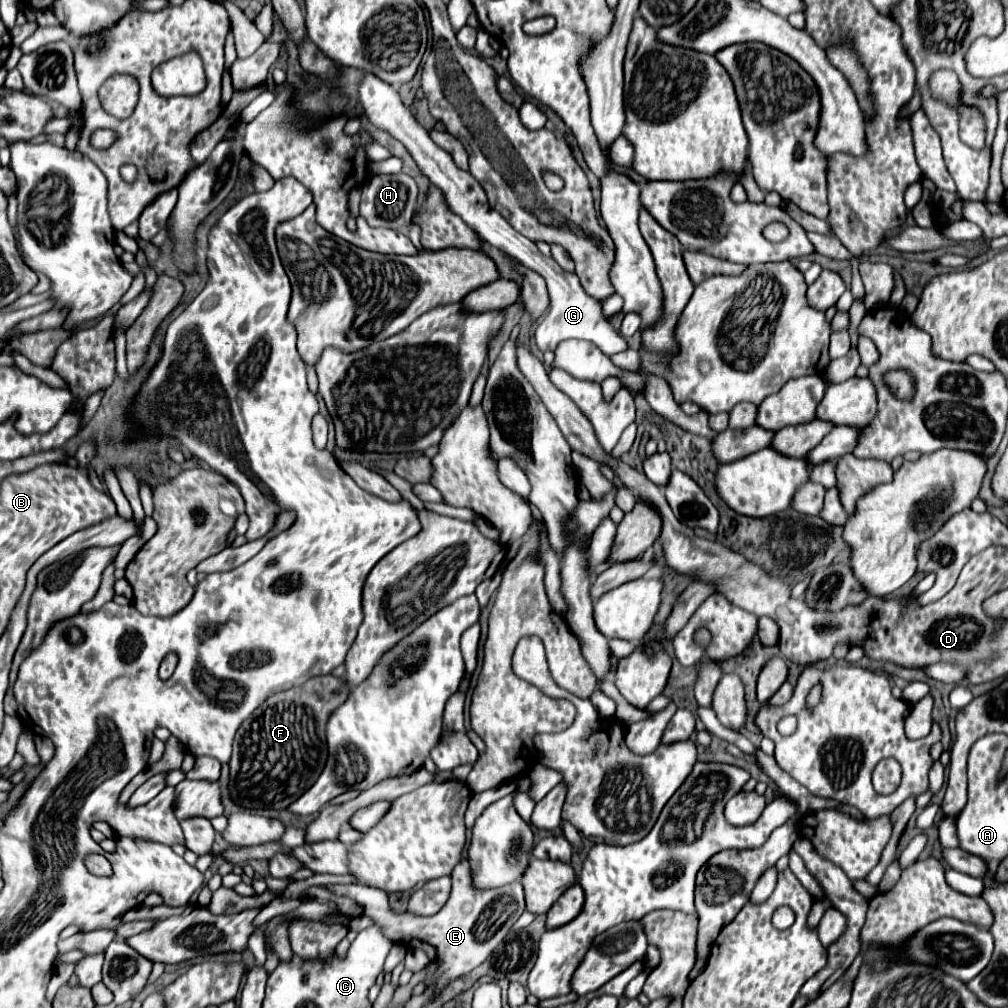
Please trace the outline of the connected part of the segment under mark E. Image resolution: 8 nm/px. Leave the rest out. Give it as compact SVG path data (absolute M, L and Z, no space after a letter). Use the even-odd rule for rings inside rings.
M463 859L455 869L453 869L453 895L449 897L449 903L437 913L437 915L431 915L431 917L421 917L421 915L415 915L415 913L395 913L391 911L389 905L383 905L383 899L389 899L389 893L383 891L383 889L377 889L377 887L365 887L365 885L327 885L333 893L337 895L349 895L351 899L357 899L359 903L365 905L365 915L361 917L355 917L349 925L351 931L359 933L363 929L367 929L369 925L373 925L373 921L377 925L383 927L385 935L397 943L407 943L411 947L415 947L415 939L425 943L425 945L431 945L435 947L435 953L437 953L437 959L443 961L443 965L439 967L439 971L429 977L425 983L427 985L433 985L437 981L437 993L453 979L473 971L477 965L481 965L485 959L489 959L489 955L495 951L495 947L501 943L501 939L505 939L505 935L509 933L511 925L521 917L521 913L525 911L525 899L523 899L523 885L521 881L513 881L509 885L503 885L503 887L497 887L497 889L477 889L473 885L473 879L471 879L471 865L469 865L469 859Z

